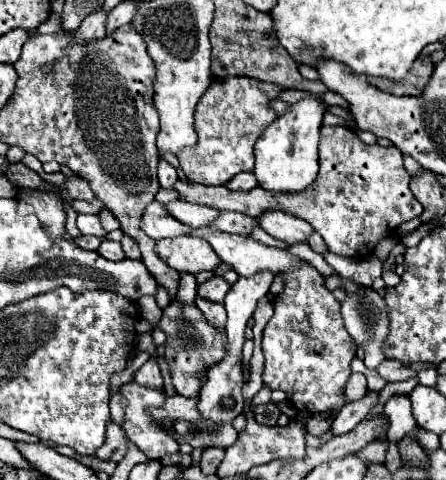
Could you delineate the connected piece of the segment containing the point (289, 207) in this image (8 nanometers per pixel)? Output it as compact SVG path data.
M322 126L318 154L320 154L318 176L316 176L314 184L308 186L306 190L302 190L300 194L272 194L262 188L252 188L250 192L232 192L226 186L204 186L204 184L192 182L192 180L176 180L174 190L180 194L180 200L184 200L184 202L204 204L204 206L210 206L216 210L242 212L242 214L248 214L254 218L268 210L288 212L292 216L306 220L324 238L330 252L334 252L338 256L348 256L348 258L366 258L366 256L374 254L374 248L382 238L392 236L402 222L412 220L422 214L420 202L414 198L414 194L408 188L410 174L406 172L404 162L402 162L402 152L396 146L388 146L388 148L384 148L380 144L370 146L370 144L364 144L354 134L354 130L350 130L346 126Z

